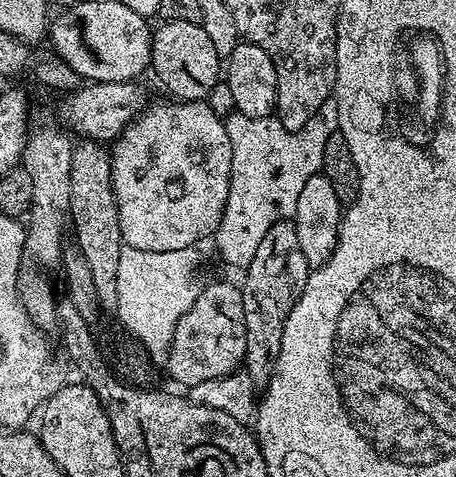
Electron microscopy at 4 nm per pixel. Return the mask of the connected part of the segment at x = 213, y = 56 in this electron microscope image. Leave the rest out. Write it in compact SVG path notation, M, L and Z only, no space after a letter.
M169 19L161 22L152 32L152 61L151 70L156 70L160 83L169 91L171 98L176 101L204 101L216 83L222 79L222 56L214 49L210 37L206 37L206 29L198 23L190 21L174 21Z

